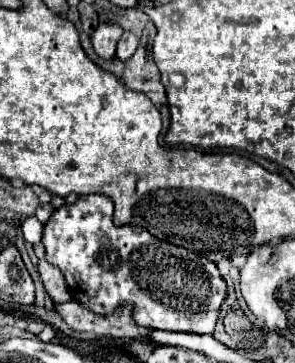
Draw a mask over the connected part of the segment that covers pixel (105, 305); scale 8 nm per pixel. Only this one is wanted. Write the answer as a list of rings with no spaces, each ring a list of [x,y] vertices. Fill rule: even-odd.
[[[87,194],[75,204],[63,204],[57,208],[45,224],[43,244],[47,248],[47,262],[63,272],[73,298],[95,314],[115,314],[123,304],[131,304],[133,318],[139,326],[197,334],[213,332],[219,306],[227,296],[227,286],[217,266],[201,254],[151,236],[141,226],[115,226],[111,198],[105,194]]]

